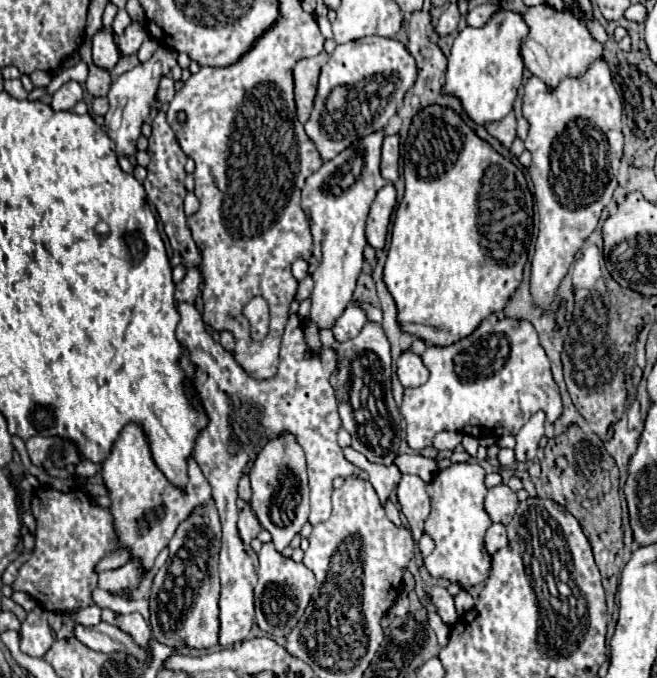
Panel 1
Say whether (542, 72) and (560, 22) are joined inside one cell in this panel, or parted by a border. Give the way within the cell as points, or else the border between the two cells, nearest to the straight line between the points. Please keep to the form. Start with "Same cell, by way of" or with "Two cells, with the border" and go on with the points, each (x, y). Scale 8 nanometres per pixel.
Same cell, by way of (549, 72)

